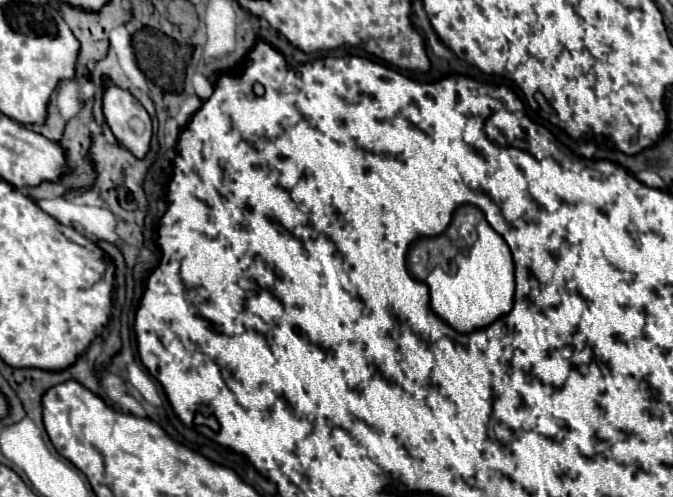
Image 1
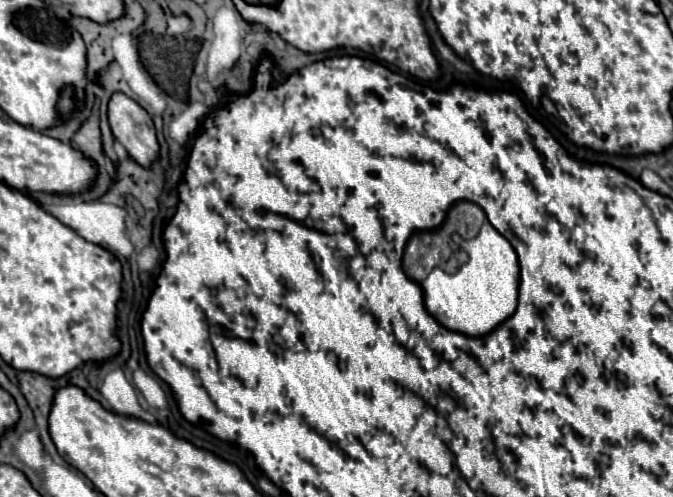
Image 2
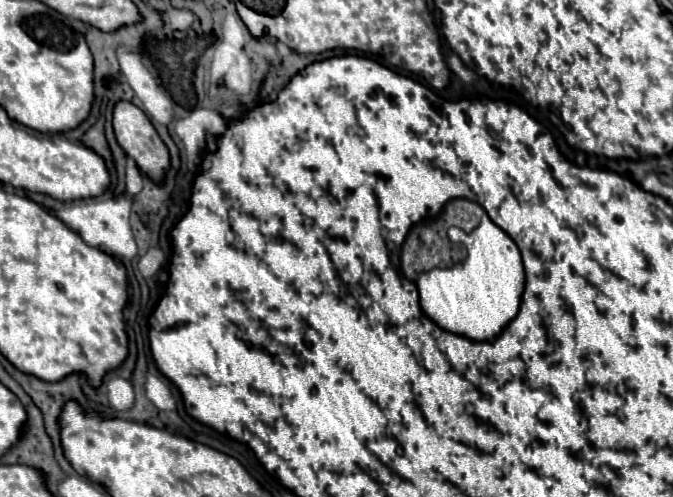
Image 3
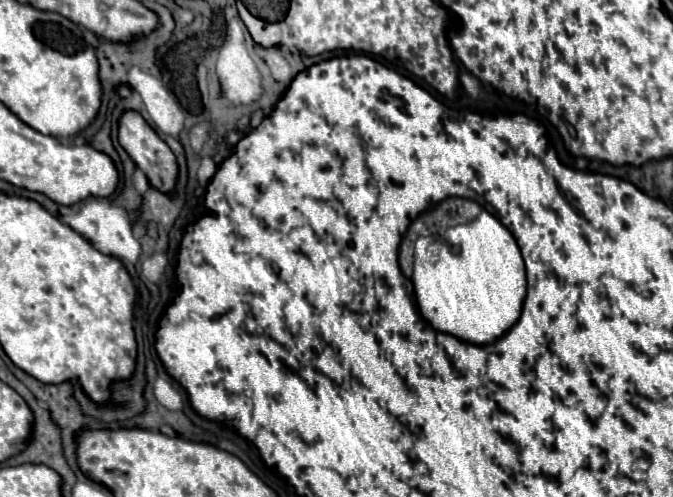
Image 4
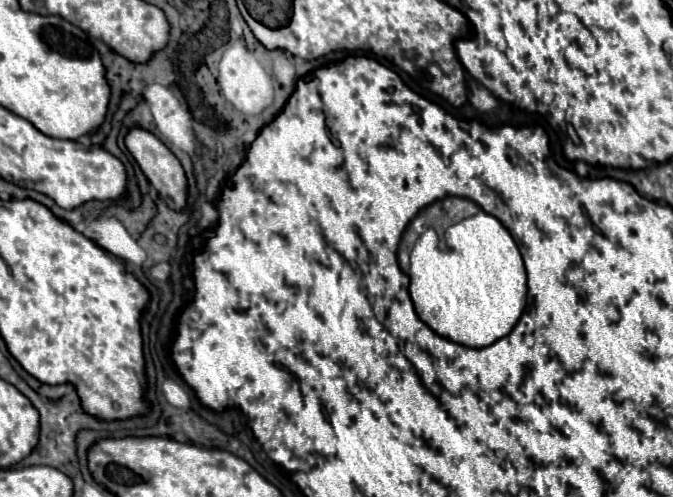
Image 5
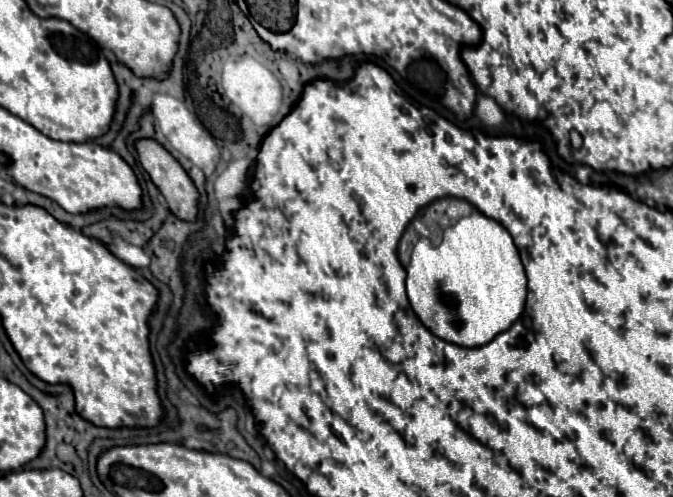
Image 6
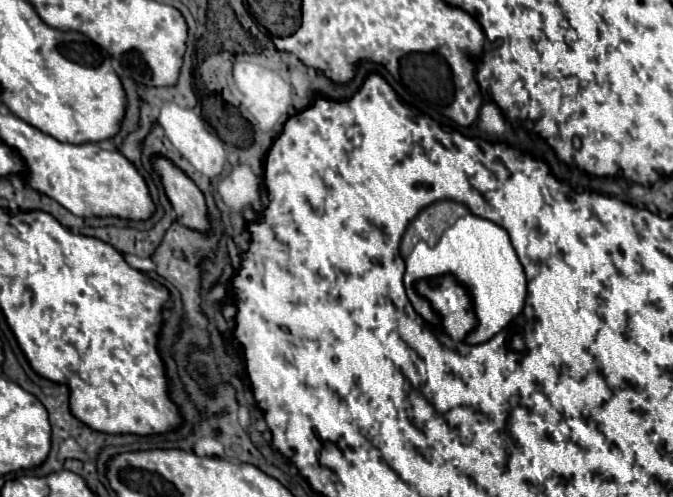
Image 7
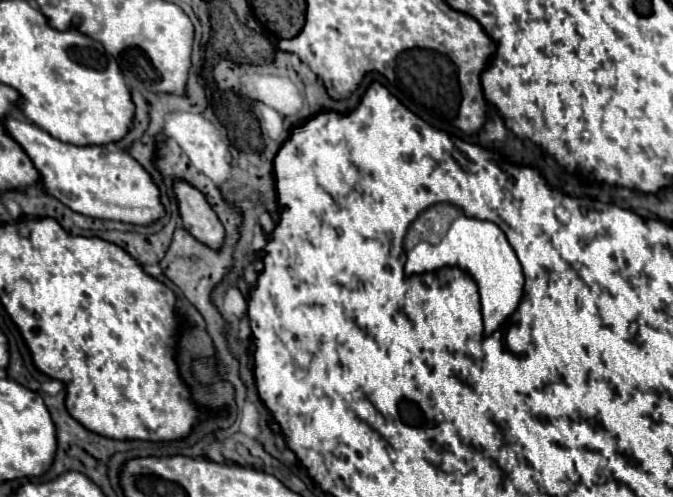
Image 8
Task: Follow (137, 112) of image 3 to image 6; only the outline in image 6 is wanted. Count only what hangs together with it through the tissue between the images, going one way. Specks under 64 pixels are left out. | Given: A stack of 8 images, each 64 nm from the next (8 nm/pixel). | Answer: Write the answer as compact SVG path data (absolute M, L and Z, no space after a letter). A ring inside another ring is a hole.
M138 138L134 142L134 148L138 152L140 164L144 166L144 170L150 174L152 182L156 184L156 188L162 192L162 196L168 202L168 208L172 210L172 214L176 214L180 220L194 220L196 218L196 202L198 202L198 192L192 184L192 180L188 178L186 170L180 166L180 162L164 148L160 146L154 138Z

